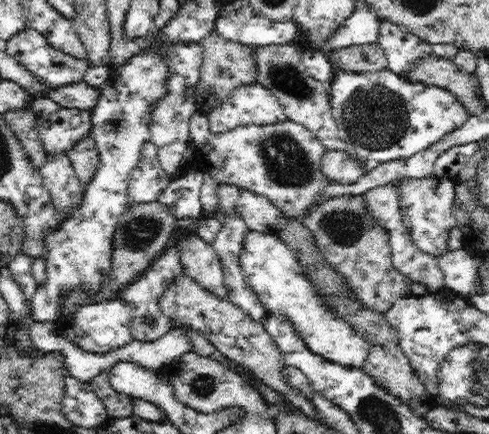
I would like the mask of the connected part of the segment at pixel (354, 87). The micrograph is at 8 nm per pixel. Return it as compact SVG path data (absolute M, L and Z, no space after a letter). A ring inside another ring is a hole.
M338 69L328 82L329 101L339 137L350 143L358 157L372 164L410 158L424 152L444 135L456 130L468 120L468 111L452 91L438 85L425 85L407 80L394 72L348 72Z

